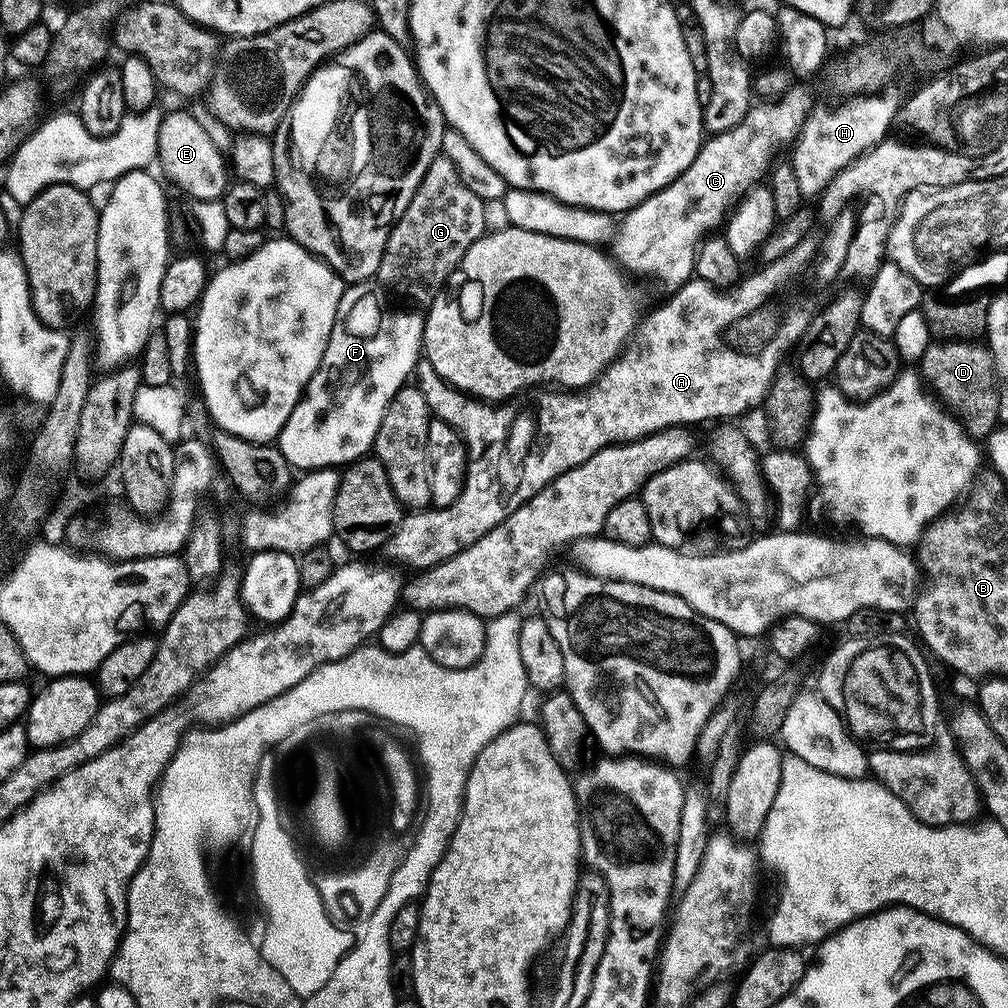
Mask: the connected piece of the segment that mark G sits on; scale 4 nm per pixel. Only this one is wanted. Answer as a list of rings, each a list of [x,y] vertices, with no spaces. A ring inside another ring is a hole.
[[[443,154],[436,156],[434,162],[430,162],[426,174],[422,174],[422,182],[418,190],[414,190],[410,206],[406,206],[406,210],[392,224],[392,233],[388,236],[386,250],[380,263],[379,283],[385,289],[393,288],[400,296],[409,296],[412,300],[431,301],[443,289],[440,287],[443,286],[444,280],[453,279],[466,250],[470,250],[472,243],[485,235],[485,232],[484,201],[478,198],[478,194],[474,194],[474,190],[470,190],[470,186],[466,186],[466,182],[462,182],[450,158]]]

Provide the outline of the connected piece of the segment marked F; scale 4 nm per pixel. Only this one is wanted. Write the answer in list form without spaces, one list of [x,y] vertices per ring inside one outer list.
[[[361,280],[352,282],[345,287],[340,305],[338,306],[338,314],[334,326],[330,330],[330,338],[326,342],[326,350],[322,354],[322,362],[318,366],[318,370],[310,378],[310,382],[304,387],[304,394],[294,406],[294,410],[290,414],[290,418],[284,424],[284,429],[280,431],[278,437],[278,447],[280,452],[288,463],[296,470],[315,470],[317,468],[336,468],[337,466],[347,466],[354,460],[367,457],[373,451],[376,443],[376,435],[378,434],[378,426],[382,426],[382,418],[386,414],[386,406],[390,406],[390,402],[394,398],[394,394],[398,394],[400,388],[405,387],[404,380],[413,375],[417,364],[422,359],[422,349],[424,346],[424,316],[416,312],[395,312],[392,308],[384,305],[385,293],[382,291],[379,283],[372,280]]]

